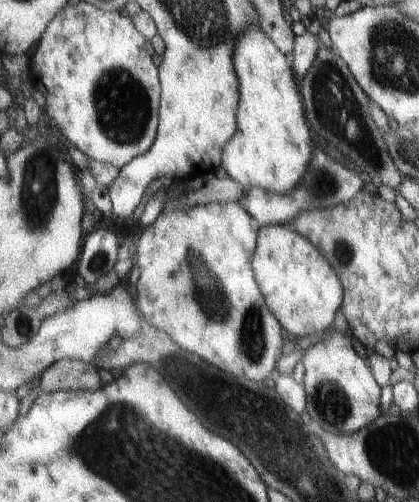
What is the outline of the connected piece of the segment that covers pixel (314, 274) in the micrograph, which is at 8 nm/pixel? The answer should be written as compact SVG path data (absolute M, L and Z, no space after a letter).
M293 224L259 227L257 251L253 254L253 274L260 284L265 302L273 312L288 337L316 339L320 332L332 331L337 312L344 305L344 287L336 271L328 266L325 256L307 238L303 238Z

